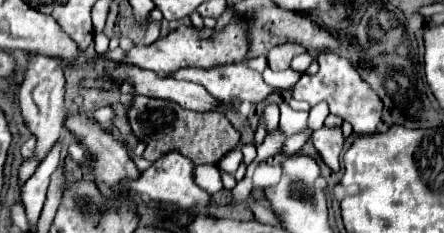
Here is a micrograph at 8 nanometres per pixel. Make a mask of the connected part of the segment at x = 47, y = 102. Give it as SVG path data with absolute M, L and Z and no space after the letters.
M30 54L26 72L24 72L24 88L20 88L18 92L18 100L20 100L20 108L22 108L22 116L24 116L24 124L30 130L30 134L36 138L36 148L34 148L34 156L26 158L20 164L18 170L18 182L24 184L38 168L38 164L46 158L46 154L50 152L50 148L58 142L60 132L62 132L62 124L64 124L64 68L68 64L62 62L60 58L52 58L52 56L44 56L44 54Z

